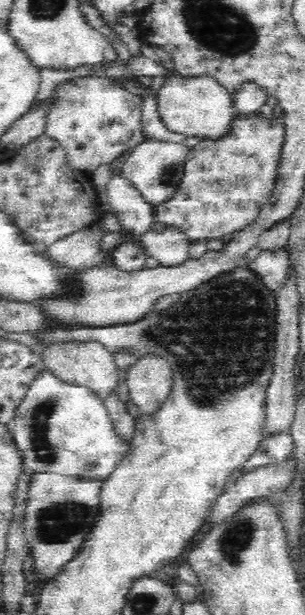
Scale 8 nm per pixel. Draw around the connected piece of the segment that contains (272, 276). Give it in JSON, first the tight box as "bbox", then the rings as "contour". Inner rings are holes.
{"bbox":[243,248,289,291],"contour":[[[286,248],[286,250],[276,250],[276,252],[264,250],[253,262],[244,263],[243,266],[255,272],[262,284],[274,291],[281,287],[289,264],[289,254]]]}

